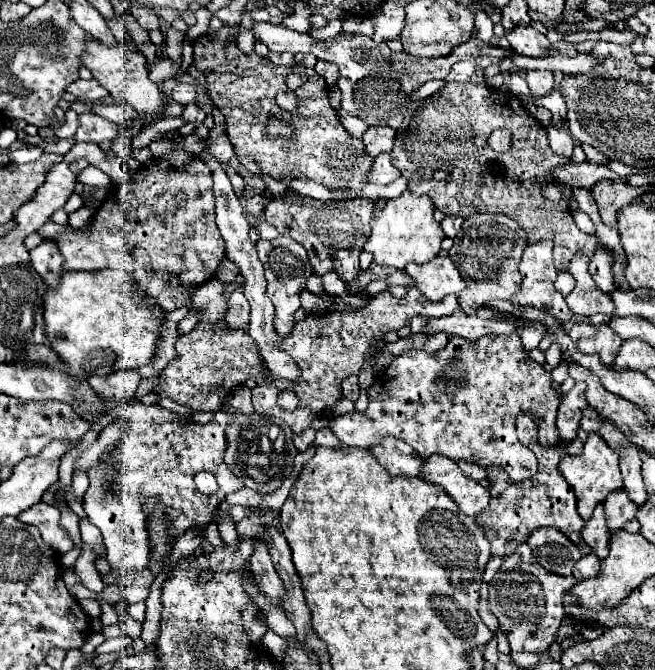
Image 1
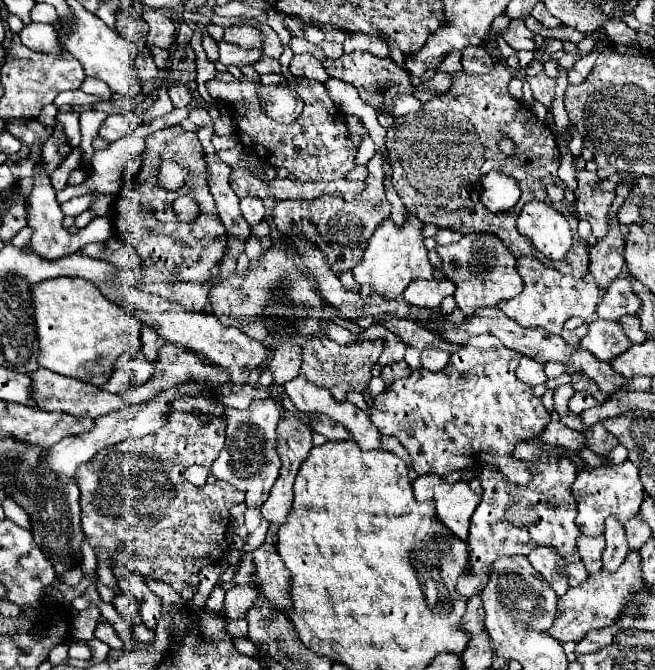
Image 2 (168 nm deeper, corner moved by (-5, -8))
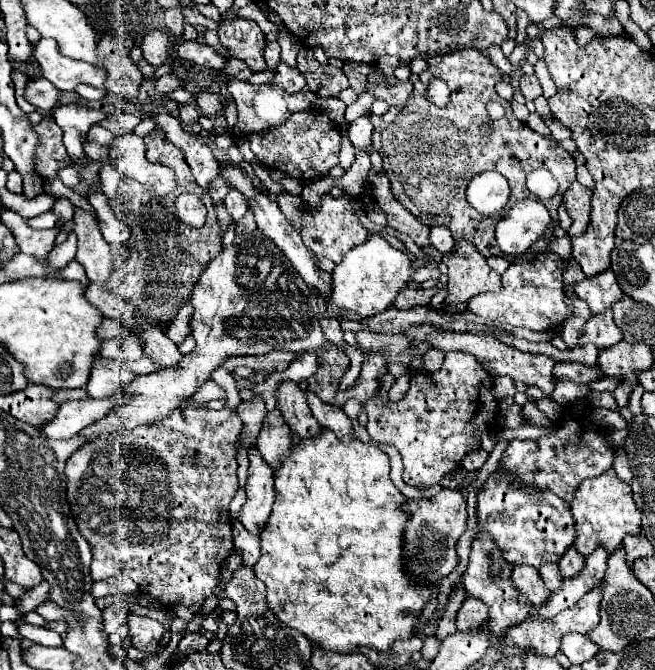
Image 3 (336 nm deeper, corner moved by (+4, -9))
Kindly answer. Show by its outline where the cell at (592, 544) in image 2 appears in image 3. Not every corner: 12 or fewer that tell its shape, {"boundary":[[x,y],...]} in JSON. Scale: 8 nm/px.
{"boundary":[[571,546],[559,560],[561,578],[571,578],[585,566],[585,558]]}

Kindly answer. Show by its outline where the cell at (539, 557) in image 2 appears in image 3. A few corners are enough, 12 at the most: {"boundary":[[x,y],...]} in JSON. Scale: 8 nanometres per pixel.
{"boundary":[[515,566],[511,580],[535,606],[551,596],[533,566]]}

